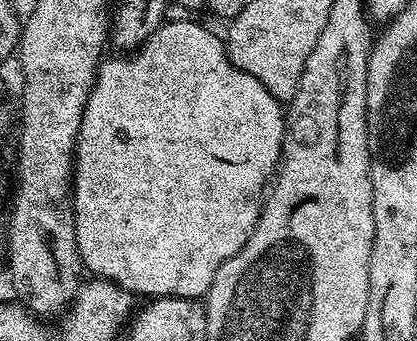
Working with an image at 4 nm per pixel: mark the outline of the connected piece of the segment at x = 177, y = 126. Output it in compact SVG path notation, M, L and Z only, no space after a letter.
M178 17L175 23L163 23L161 29L152 33L148 42L129 57L107 58L98 68L98 78L90 91L74 146L74 224L78 255L82 259L83 268L91 276L107 279L109 283L120 285L138 297L146 295L145 297L201 300L216 277L216 269L220 269L220 265L224 265L228 257L240 253L248 237L252 237L252 229L256 225L258 214L262 212L268 184L278 160L282 158L282 138L286 132L283 104L272 97L272 93L268 93L268 89L264 89L264 85L260 85L260 81L252 77L252 73L244 73L244 69L232 65L225 42L202 26L201 22L189 23L184 17Z

